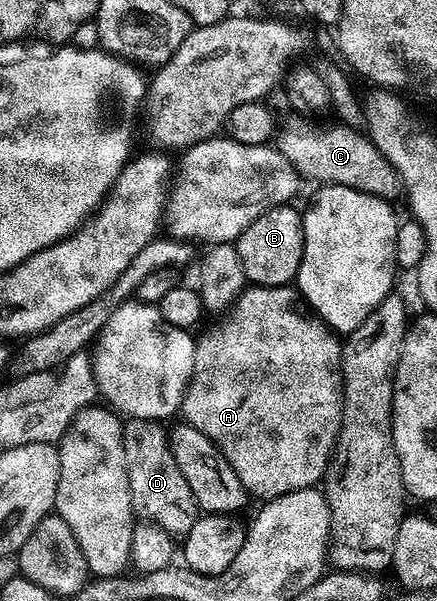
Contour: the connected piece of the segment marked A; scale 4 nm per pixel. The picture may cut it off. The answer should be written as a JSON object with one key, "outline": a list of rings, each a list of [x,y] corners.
{"outline":[[[291,285],[286,287],[248,286],[223,321],[224,323],[216,331],[198,336],[195,345],[195,368],[191,374],[187,394],[183,397],[181,415],[187,418],[184,420],[190,426],[205,433],[205,437],[209,437],[219,446],[219,450],[223,452],[229,465],[233,465],[237,477],[241,477],[244,489],[252,496],[260,495],[260,500],[270,501],[306,487],[315,487],[318,479],[320,482],[326,476],[328,467],[331,466],[331,457],[335,454],[335,443],[339,439],[339,427],[343,424],[343,343],[340,336],[322,319],[304,310],[298,290]]]}

